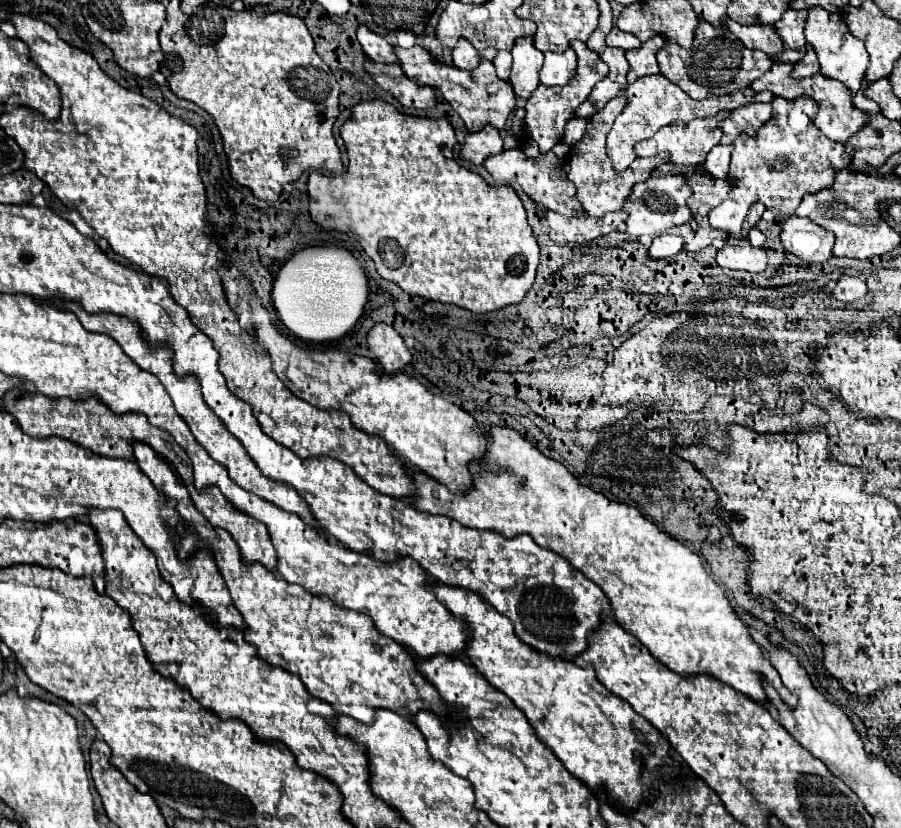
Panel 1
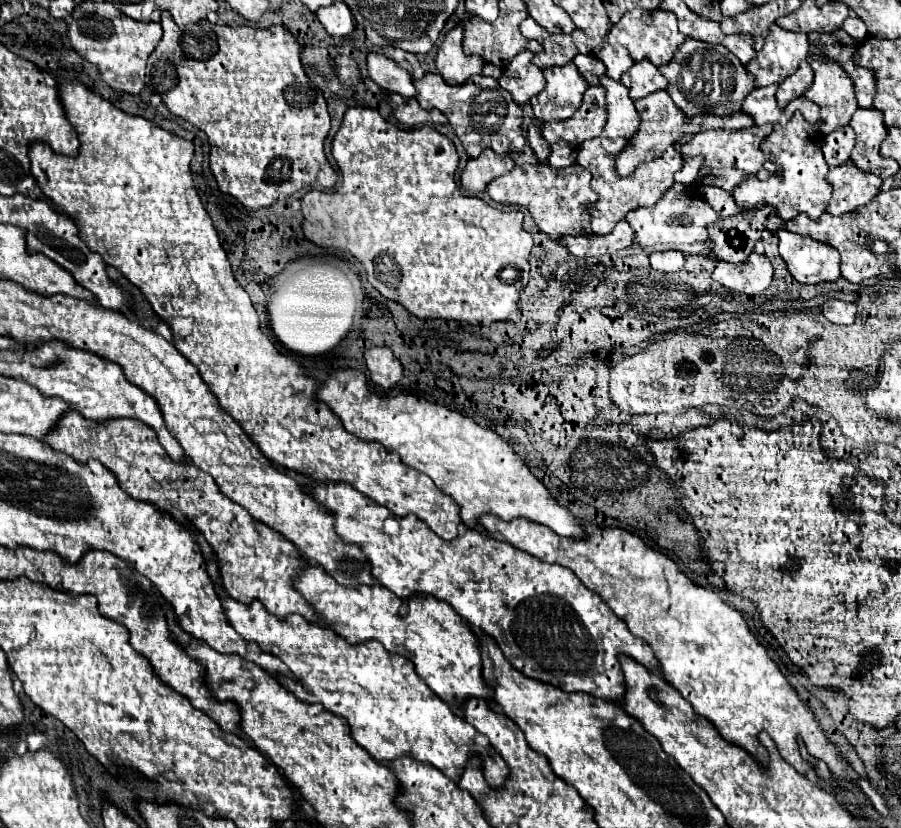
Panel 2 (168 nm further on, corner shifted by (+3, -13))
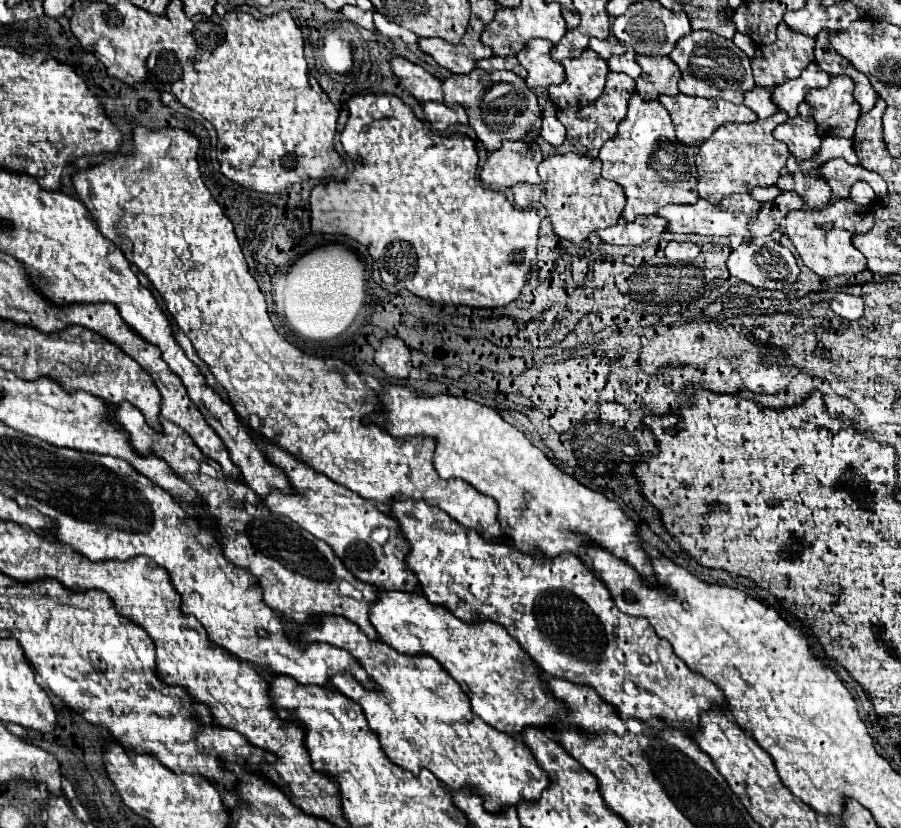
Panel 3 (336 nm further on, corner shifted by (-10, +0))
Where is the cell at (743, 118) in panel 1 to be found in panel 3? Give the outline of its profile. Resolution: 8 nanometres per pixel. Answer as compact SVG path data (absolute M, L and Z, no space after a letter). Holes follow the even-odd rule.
M778 111L772 117L758 119L754 123L726 123L718 127L718 131L714 131L714 135L700 145L700 151L696 155L698 193L704 199L710 199L710 203L718 203L718 199L722 199L724 195L748 193L756 185L774 185L780 169L790 157L790 151L786 143L772 137L772 131L786 119L786 111Z

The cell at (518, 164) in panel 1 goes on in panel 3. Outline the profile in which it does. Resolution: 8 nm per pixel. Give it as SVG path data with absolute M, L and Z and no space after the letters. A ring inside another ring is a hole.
M578 153L550 155L538 165L540 183L518 183L512 187L512 195L518 207L542 203L550 215L554 233L562 239L580 243L588 233L606 229L618 223L624 207L624 191L618 183L608 181L600 175L602 161Z

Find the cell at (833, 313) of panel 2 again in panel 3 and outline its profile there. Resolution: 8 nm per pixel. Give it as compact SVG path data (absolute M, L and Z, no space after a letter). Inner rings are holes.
M836 293L832 299L832 311L848 321L856 321L862 317L864 299L848 295L848 293Z

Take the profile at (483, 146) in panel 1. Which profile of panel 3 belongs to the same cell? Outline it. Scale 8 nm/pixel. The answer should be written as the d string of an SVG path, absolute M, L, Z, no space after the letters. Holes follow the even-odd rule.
M528 147L528 151L512 151L512 149L498 149L488 155L486 165L482 167L480 179L488 185L504 185L512 187L516 183L538 183L536 167L542 161L542 155L536 149Z

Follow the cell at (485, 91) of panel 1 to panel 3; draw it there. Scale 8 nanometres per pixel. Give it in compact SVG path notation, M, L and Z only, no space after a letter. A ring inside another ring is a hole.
M482 69L470 71L470 75L450 75L444 83L444 105L462 105L468 113L470 125L476 131L478 139L486 145L488 151L496 151L504 139L536 139L540 135L542 111L538 99L532 89L526 87L524 79L514 71L492 71L486 73Z

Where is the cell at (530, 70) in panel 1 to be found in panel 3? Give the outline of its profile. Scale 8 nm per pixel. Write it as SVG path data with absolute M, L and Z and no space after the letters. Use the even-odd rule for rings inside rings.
M530 39L522 53L518 53L518 61L526 67L526 85L530 89L546 89L548 85L562 83L564 67L550 57L552 43L546 39Z

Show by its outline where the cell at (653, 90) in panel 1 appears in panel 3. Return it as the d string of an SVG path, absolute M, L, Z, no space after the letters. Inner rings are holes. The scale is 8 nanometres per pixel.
M678 93L674 97L660 95L658 101L666 107L666 111L672 117L672 123L676 127L676 139L686 145L698 145L706 141L724 123L752 123L758 119L758 115L754 115L754 111L750 111L746 105L734 105L730 101L712 101L712 99L692 97L684 93ZM690 105L692 105L692 113L690 113Z

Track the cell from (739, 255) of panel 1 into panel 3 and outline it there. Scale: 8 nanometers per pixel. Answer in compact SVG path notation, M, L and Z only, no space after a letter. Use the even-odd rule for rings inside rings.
M756 241L750 243L742 243L738 249L734 249L726 261L726 267L730 271L730 275L750 283L752 287L764 287L764 289L784 289L786 285L794 283L800 269L796 265L794 255L790 253L790 249L782 247L776 241L768 241L764 245L758 245Z

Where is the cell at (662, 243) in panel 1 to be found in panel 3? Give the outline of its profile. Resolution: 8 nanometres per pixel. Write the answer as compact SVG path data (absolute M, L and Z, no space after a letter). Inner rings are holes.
M670 241L666 245L666 257L674 259L674 261L692 261L692 259L698 257L698 253L700 253L700 247L694 245L694 243Z

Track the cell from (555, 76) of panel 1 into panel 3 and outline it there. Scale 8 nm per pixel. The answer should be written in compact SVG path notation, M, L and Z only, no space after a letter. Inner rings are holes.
M592 49L582 51L580 57L562 61L566 79L560 85L550 85L550 101L558 109L580 109L602 95L608 65Z

